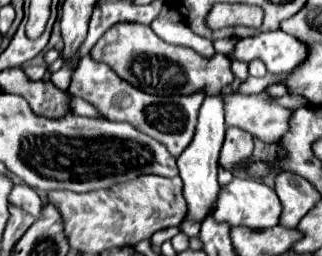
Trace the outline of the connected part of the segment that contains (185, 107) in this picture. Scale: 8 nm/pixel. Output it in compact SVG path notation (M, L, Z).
M84 56L80 60L76 72L72 74L68 92L90 102L98 110L98 114L104 116L106 120L128 122L140 132L162 142L172 152L174 158L178 158L184 152L184 148L192 142L198 110L204 102L202 92L196 92L192 96L150 96L134 88L130 82L118 78L118 74L108 64L100 64L90 56Z

